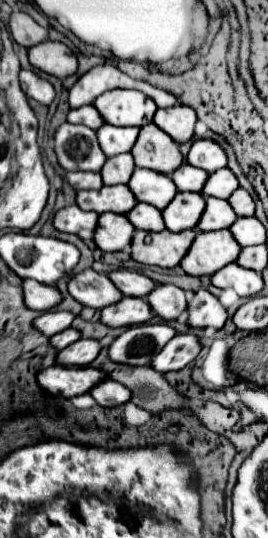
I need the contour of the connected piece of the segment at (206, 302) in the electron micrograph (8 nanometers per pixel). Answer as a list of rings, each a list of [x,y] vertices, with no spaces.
[[[200,289],[194,293],[192,301],[188,303],[188,313],[190,313],[188,323],[200,329],[206,329],[206,327],[222,329],[224,323],[228,321],[226,307],[218,301],[218,297],[214,297],[206,289]]]

